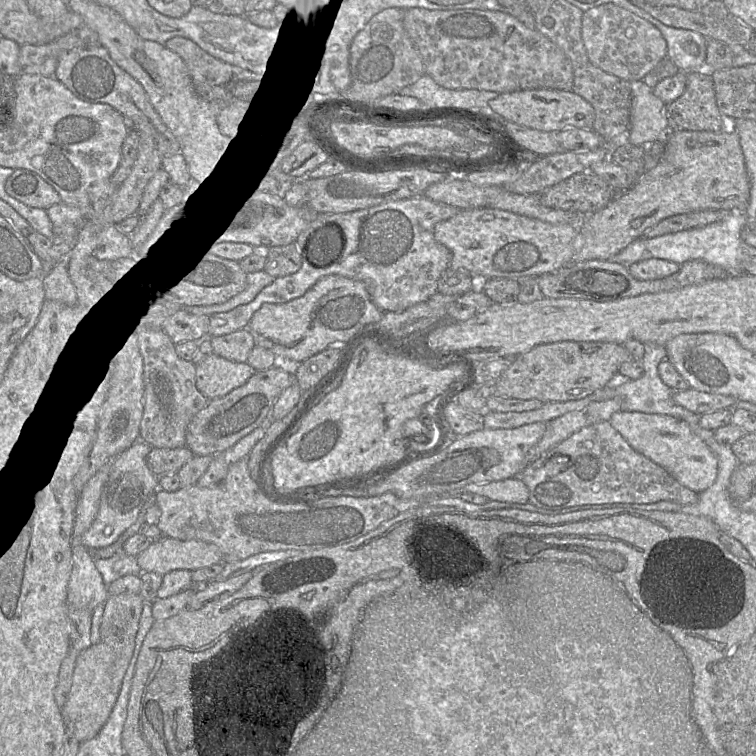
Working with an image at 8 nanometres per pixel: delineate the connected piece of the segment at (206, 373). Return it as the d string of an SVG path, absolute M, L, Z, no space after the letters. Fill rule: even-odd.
M211 353L196 366L195 386L209 401L245 384L255 373L246 362L234 362Z

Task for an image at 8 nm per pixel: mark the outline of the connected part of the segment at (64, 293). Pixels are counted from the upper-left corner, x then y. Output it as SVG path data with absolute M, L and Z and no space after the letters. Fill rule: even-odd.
M68 257L61 259L44 278L46 300L54 300L75 305L78 296L68 273Z

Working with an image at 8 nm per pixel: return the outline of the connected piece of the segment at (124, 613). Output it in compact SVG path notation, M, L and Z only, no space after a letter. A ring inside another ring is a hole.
M140 594L109 595L104 602L99 642L78 654L71 688L61 714L80 743L96 737L112 712L134 653L143 605Z

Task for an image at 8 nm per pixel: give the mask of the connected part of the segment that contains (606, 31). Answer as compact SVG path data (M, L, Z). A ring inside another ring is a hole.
M612 3L583 12L581 34L591 63L626 81L644 79L667 57L667 43L652 23Z

